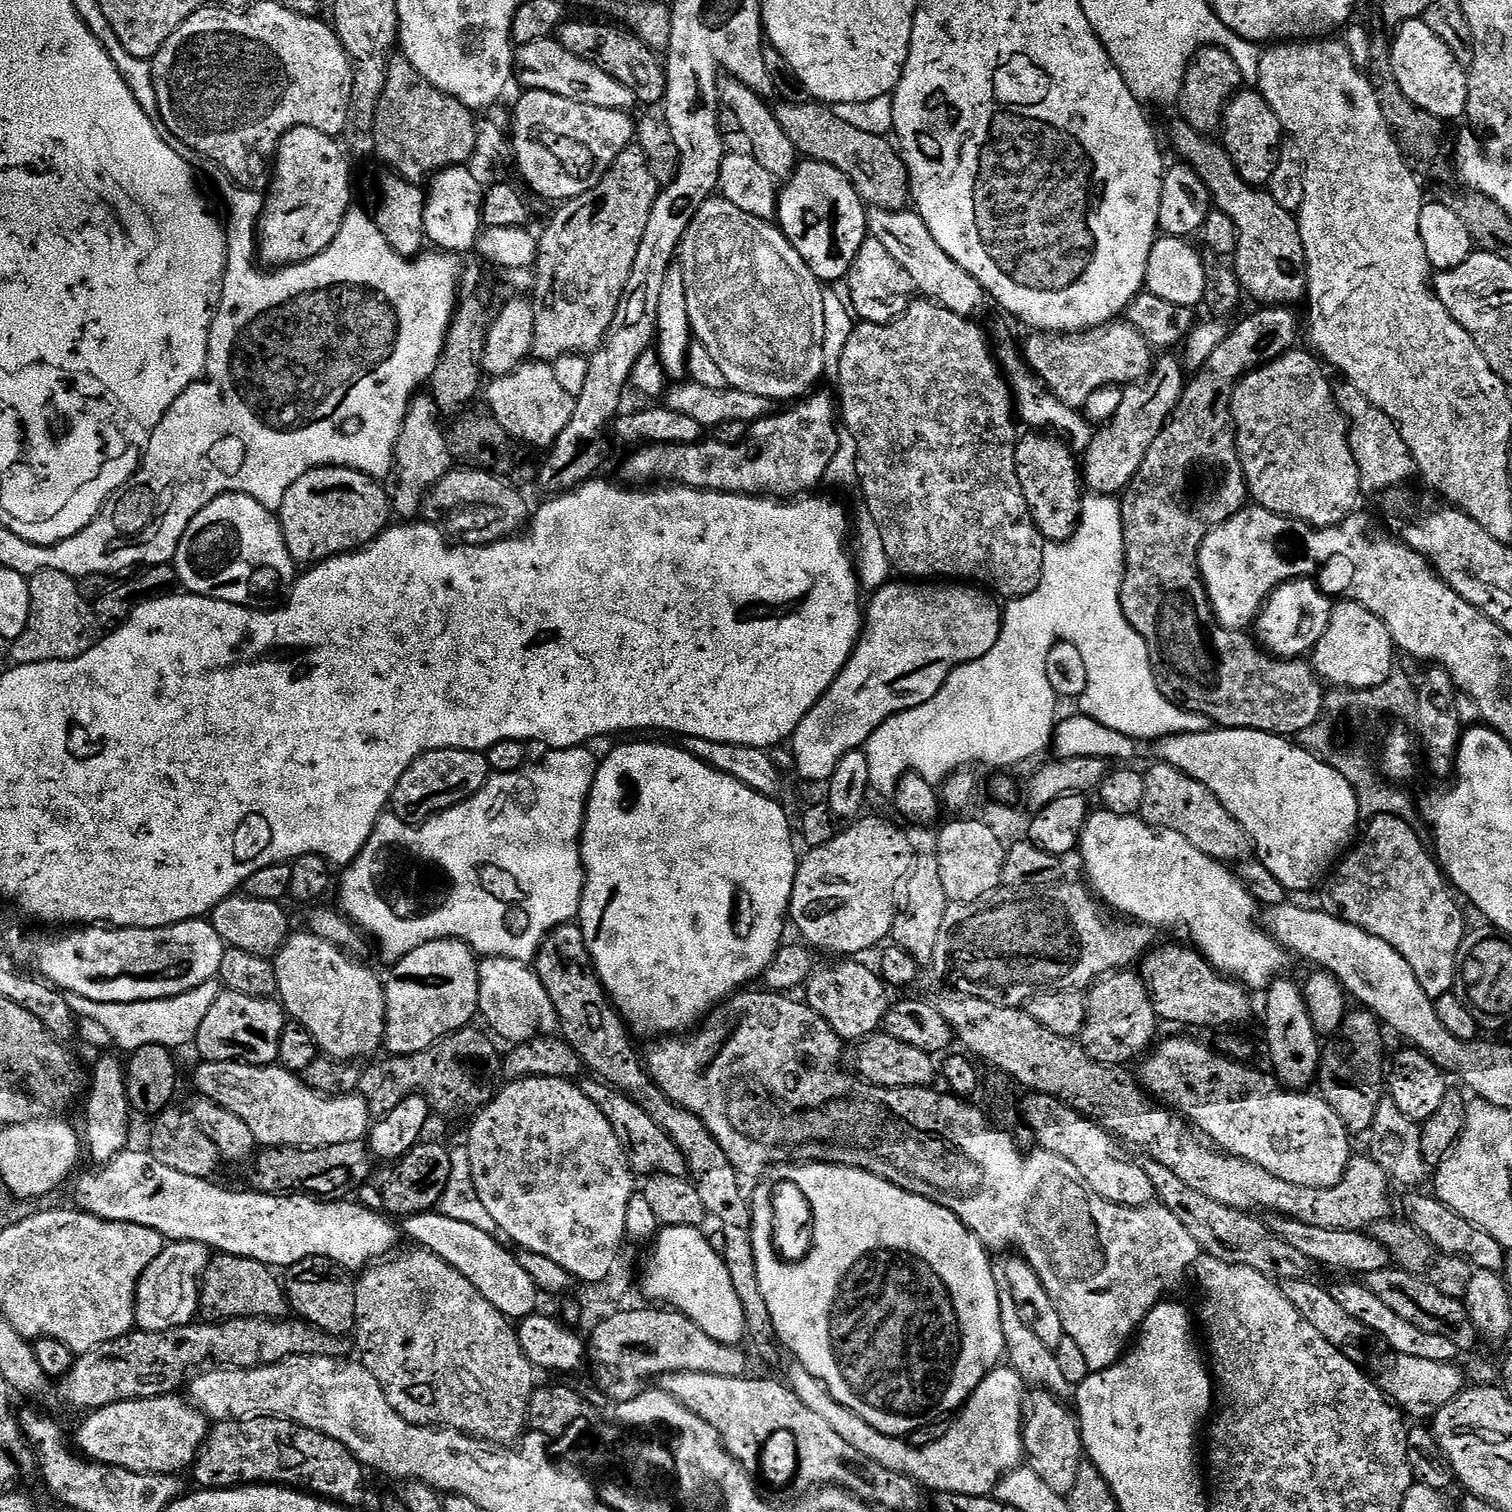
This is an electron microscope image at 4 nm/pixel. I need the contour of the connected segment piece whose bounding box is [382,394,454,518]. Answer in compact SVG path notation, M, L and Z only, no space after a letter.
M416 394L408 401L408 409L404 414L404 421L400 426L400 433L396 439L396 449L392 452L392 468L388 471L382 487L388 496L388 503L391 511L400 515L400 518L412 518L416 511L421 511L424 497L429 495L432 485L446 475L453 467L452 455L448 453L448 437L445 429L440 429L440 424L436 421L438 409L431 395Z

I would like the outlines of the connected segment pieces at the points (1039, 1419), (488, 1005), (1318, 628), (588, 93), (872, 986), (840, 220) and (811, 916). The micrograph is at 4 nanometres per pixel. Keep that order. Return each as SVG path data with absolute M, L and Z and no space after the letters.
M1048 1390L1029 1391L1022 1400L1022 1423L1020 1442L1026 1467L1046 1482L1046 1486L1057 1490L1072 1487L1076 1472L1082 1463L1082 1445L1078 1421L1071 1411L1068 1412L1052 1397Z
M483 957L479 961L479 1006L477 1011L483 1016L493 1032L507 1043L520 1043L535 1037L546 1023L555 1023L555 1012L549 995L546 994L545 987L535 974L535 971L525 962L516 959L504 959L493 957Z
M1308 578L1287 580L1280 584L1264 601L1254 621L1254 636L1271 655L1281 658L1300 658L1311 653L1322 638L1330 622L1334 604L1329 597Z
M554 38L527 40L525 44L519 45L514 52L514 68L516 72L520 71L520 80L525 89L546 90L586 106L602 106L619 112L628 112L638 104L632 90L622 86L616 78L610 78L606 70L598 70L598 66L578 58L578 54L570 54L570 50L566 50Z
M840 962L844 964L832 964L829 968L817 967L812 975L806 981L806 989L808 988L808 997L806 1003L808 1007L824 1019L832 1031L840 1037L844 1042L855 1042L863 1040L866 1036L879 1031L883 1025L885 1014L888 1012L890 999L886 994L887 985L879 977L879 975L867 968L864 964L852 964L856 962Z
M805 159L792 169L778 192L776 220L780 231L794 246L794 250L798 250L798 254L804 259L806 266L821 282L843 281L847 277L848 268L868 232L868 217L864 201L860 199L852 183L846 178L846 174L842 174L842 170L821 160Z
M864 819L849 823L852 825L845 832L844 829L837 831L836 837L826 842L826 846L811 849L807 853L808 857L799 861L792 896L788 899L791 923L792 920L796 923L797 930L809 940L807 943L813 949L825 948L828 952L841 952L844 958L855 957L852 956L855 952L864 952L875 944L883 945L889 939L894 915L892 891L899 880L901 883L906 866L914 860L912 844L902 829L895 828L888 820Z

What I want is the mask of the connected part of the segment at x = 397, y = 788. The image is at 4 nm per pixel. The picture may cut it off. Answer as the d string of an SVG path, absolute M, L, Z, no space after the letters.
M453 748L424 752L413 760L392 788L391 815L399 820L423 822L429 816L443 812L445 808L453 808L455 804L461 804L468 797L475 796L476 791L488 781L489 775L488 757L484 752Z

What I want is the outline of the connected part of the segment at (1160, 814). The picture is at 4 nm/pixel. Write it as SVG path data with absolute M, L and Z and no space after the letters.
M1159 762L1151 765L1152 769L1144 772L1146 794L1142 797L1139 815L1153 828L1174 830L1174 834L1182 834L1186 842L1193 844L1202 854L1221 862L1239 862L1249 855L1250 841L1246 830L1218 802L1202 782L1174 770L1174 766Z

